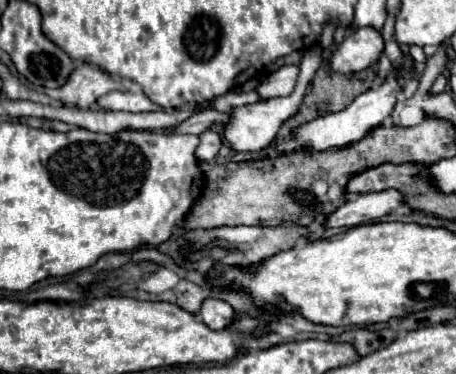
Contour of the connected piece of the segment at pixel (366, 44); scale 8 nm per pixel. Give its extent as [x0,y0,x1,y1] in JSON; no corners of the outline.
[329,28,383,74]

